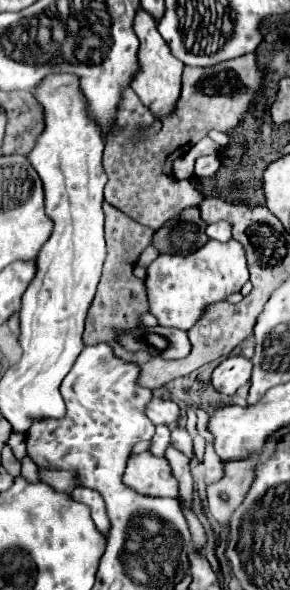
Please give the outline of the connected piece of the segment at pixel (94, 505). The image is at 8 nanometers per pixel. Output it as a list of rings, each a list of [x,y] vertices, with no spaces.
[[[75,488],[71,492],[71,496],[73,496],[73,500],[89,506],[95,526],[101,530],[101,534],[107,536],[109,534],[109,518],[105,516],[105,502],[103,502],[101,494],[95,490],[89,490],[89,488]]]

